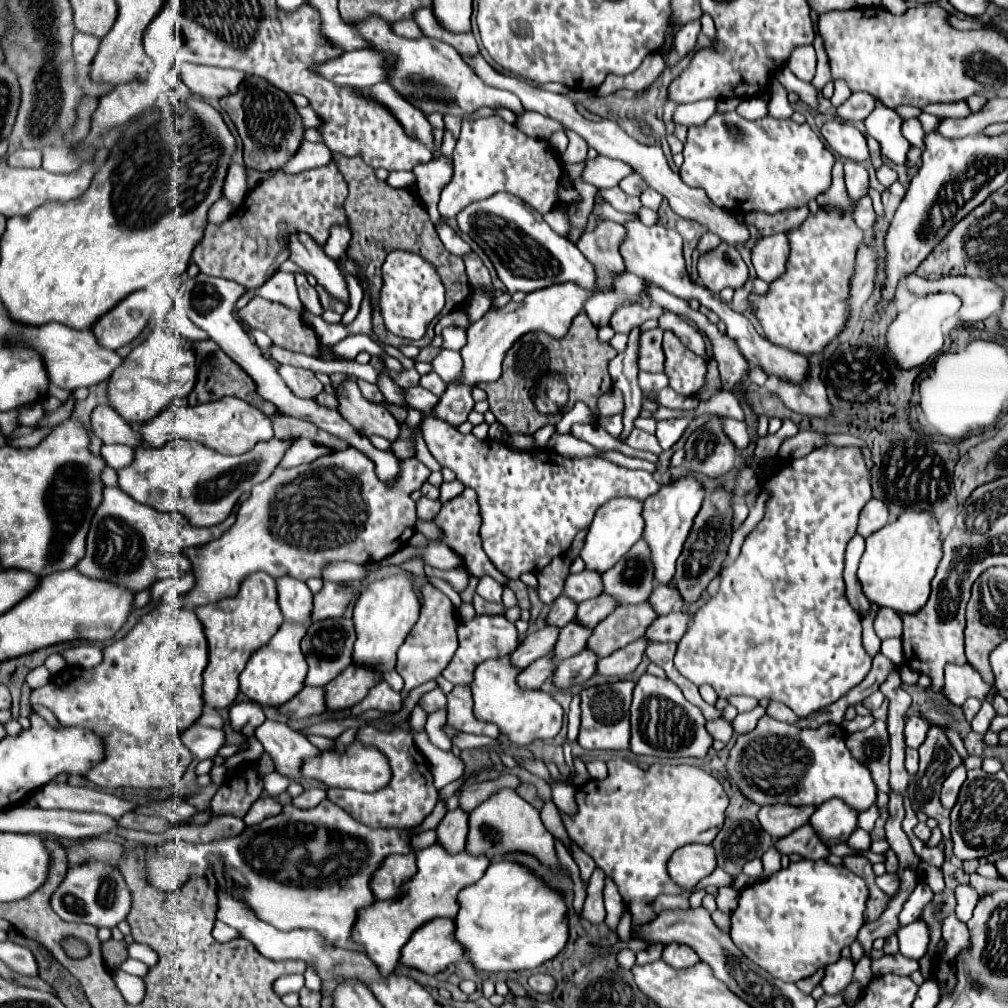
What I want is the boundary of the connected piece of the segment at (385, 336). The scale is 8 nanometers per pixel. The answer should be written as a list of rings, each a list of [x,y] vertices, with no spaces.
[[[332,154],[332,160],[336,162],[340,174],[346,178],[346,184],[350,190],[350,196],[346,198],[346,204],[344,204],[346,214],[348,214],[348,222],[350,222],[350,230],[352,230],[352,240],[348,244],[348,256],[352,256],[360,264],[360,268],[366,272],[366,278],[370,284],[372,324],[374,324],[374,332],[378,334],[378,338],[390,346],[392,346],[392,342],[400,342],[398,336],[390,334],[386,330],[379,308],[380,290],[383,286],[380,268],[382,268],[386,254],[392,250],[416,252],[438,268],[438,274],[446,286],[446,306],[442,310],[442,316],[464,306],[468,296],[472,294],[472,288],[470,288],[470,282],[466,278],[462,258],[450,254],[442,246],[442,242],[434,230],[434,224],[426,212],[426,206],[418,198],[418,194],[414,194],[406,188],[392,188],[390,184],[378,180],[374,174],[374,168],[366,166],[360,158]]]

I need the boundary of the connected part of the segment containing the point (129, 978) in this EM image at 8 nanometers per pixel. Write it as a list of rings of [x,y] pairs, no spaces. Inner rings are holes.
[[[116,970],[114,972],[114,982],[116,982],[118,990],[122,992],[122,996],[124,996],[124,1000],[128,1004],[138,1004],[138,1002],[144,1000],[144,996],[146,996],[146,984],[144,984],[142,978],[126,974],[122,970]]]

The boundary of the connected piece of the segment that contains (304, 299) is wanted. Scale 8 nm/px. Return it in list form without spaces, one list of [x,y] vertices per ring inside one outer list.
[[[296,274],[296,286],[298,286],[298,296],[300,296],[300,302],[304,304],[304,308],[308,312],[312,312],[314,316],[322,316],[322,306],[320,306],[320,300],[318,300],[318,294],[316,290],[308,284],[306,276],[302,274]]]

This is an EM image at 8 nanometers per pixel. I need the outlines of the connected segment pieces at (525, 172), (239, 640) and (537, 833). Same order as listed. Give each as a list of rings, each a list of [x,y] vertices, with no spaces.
[[[498,114],[462,120],[462,132],[454,148],[454,176],[444,186],[438,210],[444,218],[456,216],[472,202],[486,200],[498,192],[510,192],[540,214],[558,206],[558,180],[562,164],[546,140],[526,136],[520,128],[504,122]]]
[[[254,572],[242,580],[242,586],[234,598],[222,598],[222,602],[196,606],[198,620],[208,636],[208,666],[204,670],[204,702],[210,708],[232,706],[238,694],[238,676],[246,668],[246,662],[254,650],[264,646],[276,630],[282,626],[282,612],[278,606],[276,578],[266,572]]]
[[[500,790],[470,812],[470,832],[466,840],[466,850],[472,854],[490,854],[490,858],[500,860],[506,854],[506,844],[514,850],[534,854],[550,868],[558,868],[554,838],[544,828],[540,812],[532,804],[522,800],[514,790]]]

